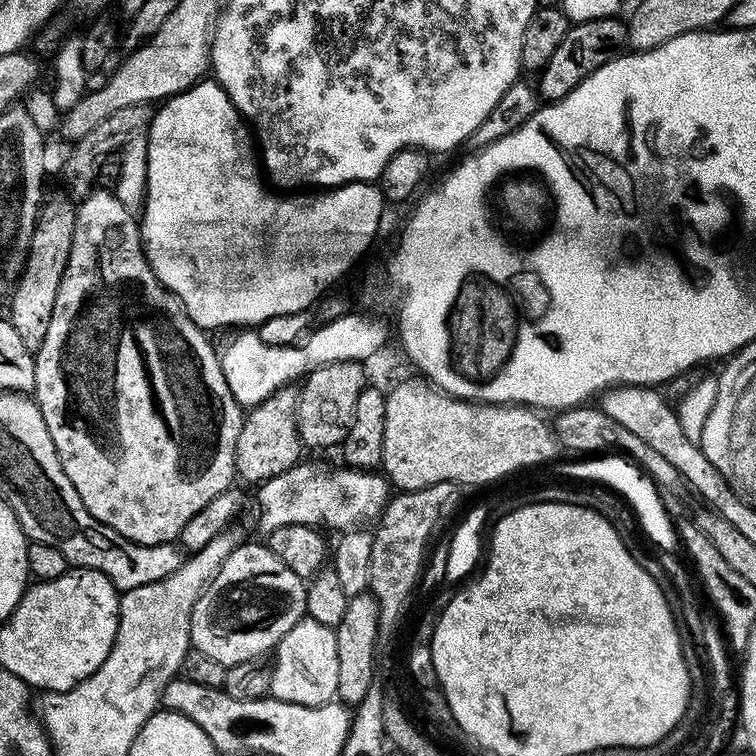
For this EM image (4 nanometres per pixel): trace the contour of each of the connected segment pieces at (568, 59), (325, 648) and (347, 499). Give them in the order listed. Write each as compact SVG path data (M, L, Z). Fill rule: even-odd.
M616 16L598 18L581 24L573 23L566 30L566 38L562 38L558 50L550 57L550 62L538 73L538 96L541 101L555 102L566 98L574 86L578 86L594 70L606 66L606 62L616 59L625 51L628 43L628 26L623 19Z
M307 618L299 620L292 629L280 639L274 649L272 666L271 699L282 702L294 702L298 706L314 706L327 704L335 697L338 690L338 642L333 629L322 626L322 622L314 622Z
M301 462L259 485L257 492L260 493L256 500L260 503L261 533L267 534L278 530L278 526L295 524L347 530L379 521L390 499L387 479L379 471L359 472L357 468L339 467L326 468Z

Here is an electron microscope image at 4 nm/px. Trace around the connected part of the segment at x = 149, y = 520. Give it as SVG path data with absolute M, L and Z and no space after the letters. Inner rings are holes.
M93 190L76 204L76 221L74 222L74 242L70 249L69 261L62 276L54 303L53 318L47 328L46 338L40 349L34 352L36 358L36 386L34 399L42 410L42 418L46 422L46 430L50 430L50 438L54 438L54 450L58 450L58 458L62 462L62 470L66 478L70 478L74 490L78 490L78 498L82 498L82 506L90 510L98 522L110 526L110 530L118 530L122 538L135 544L170 544L179 537L180 531L210 502L210 498L218 498L226 489L233 487L237 479L236 447L238 446L238 430L242 430L245 413L239 402L230 394L230 386L226 386L226 378L222 374L220 352L208 341L209 333L198 327L186 314L184 303L173 292L168 292L162 282L154 274L150 262L144 253L144 241L140 238L140 226L137 217L122 202L118 202L115 191L100 192Z

